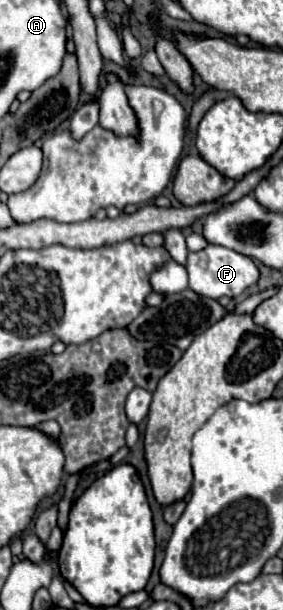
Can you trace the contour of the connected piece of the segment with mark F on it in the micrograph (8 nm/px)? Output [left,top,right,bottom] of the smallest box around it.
[187,245,259,297]

